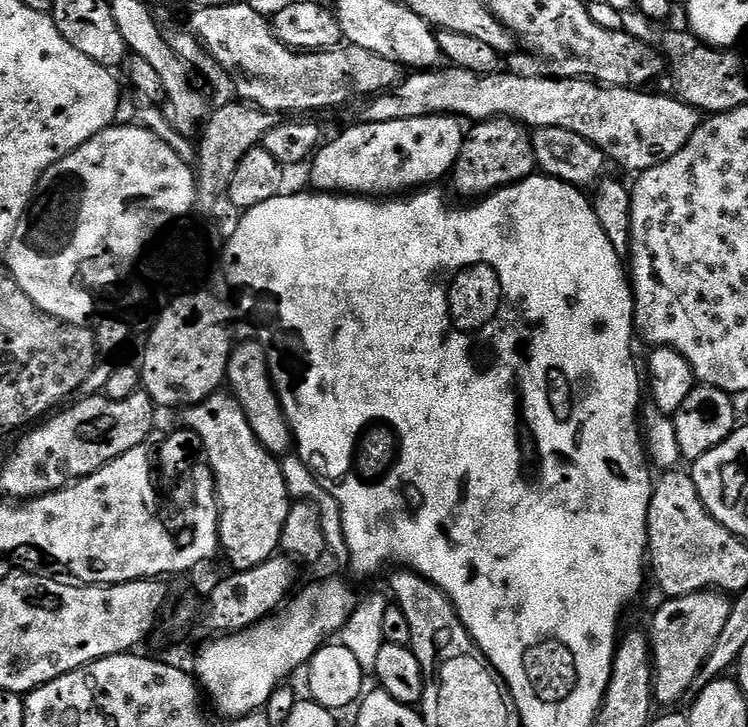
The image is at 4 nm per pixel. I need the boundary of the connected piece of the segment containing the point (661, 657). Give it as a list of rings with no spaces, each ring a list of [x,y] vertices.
[[[715,590],[674,596],[652,616],[652,691],[657,705],[676,706],[680,699],[693,691],[704,659],[718,646],[718,637],[730,618],[732,600]]]

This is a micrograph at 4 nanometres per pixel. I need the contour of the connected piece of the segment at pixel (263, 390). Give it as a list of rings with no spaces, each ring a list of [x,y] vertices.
[[[248,340],[245,344],[237,343],[233,347],[226,384],[242,406],[246,422],[250,422],[250,430],[254,430],[254,438],[258,438],[258,442],[262,442],[264,449],[273,456],[280,458],[293,447],[294,441],[280,399],[276,397],[276,388],[272,385],[272,375],[268,369],[268,353],[265,345],[260,344]]]

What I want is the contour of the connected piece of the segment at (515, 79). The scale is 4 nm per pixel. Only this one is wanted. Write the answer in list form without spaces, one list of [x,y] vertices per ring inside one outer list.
[[[440,66],[435,70],[416,70],[409,78],[401,79],[395,88],[387,94],[369,99],[364,108],[363,123],[402,122],[406,118],[422,118],[423,116],[454,116],[468,122],[482,120],[518,120],[529,129],[561,128],[574,130],[574,134],[582,134],[586,142],[598,146],[609,161],[612,160],[620,168],[631,174],[639,174],[666,162],[666,158],[674,158],[700,125],[702,116],[695,108],[686,106],[680,100],[667,94],[651,96],[648,90],[635,88],[609,88],[606,84],[598,84],[595,80],[561,80],[551,75],[519,76],[516,72],[501,70],[489,76],[479,76],[470,70],[462,70],[451,66]]]

